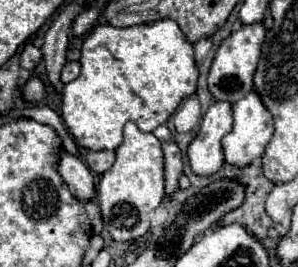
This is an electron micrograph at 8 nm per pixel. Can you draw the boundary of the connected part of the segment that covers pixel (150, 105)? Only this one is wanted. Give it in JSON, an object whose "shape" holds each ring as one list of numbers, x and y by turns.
{"shape":[[159,20,153,24,137,24,129,28,113,28,99,24,91,30,81,46,81,74,77,80,65,84,61,116,71,130,75,142,87,150,115,150,123,142,123,126,131,120,143,132,153,132,165,124,177,110,181,100,195,94,197,88,197,64,193,56,193,44,183,38,175,20]]}

